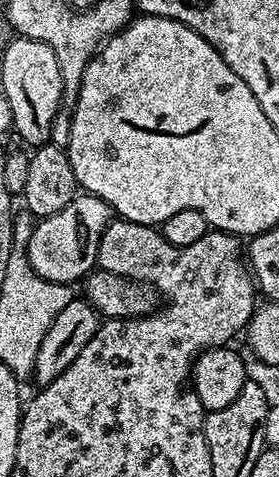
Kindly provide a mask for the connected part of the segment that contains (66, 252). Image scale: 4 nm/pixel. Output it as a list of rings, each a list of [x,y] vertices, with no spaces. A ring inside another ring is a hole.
[[[93,193],[77,195],[62,211],[36,221],[28,244],[30,267],[42,279],[72,285],[97,268],[96,252],[106,227],[114,220],[112,208]]]

